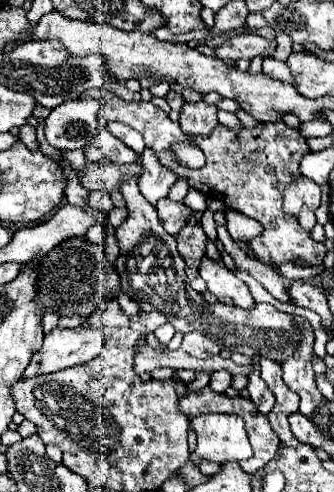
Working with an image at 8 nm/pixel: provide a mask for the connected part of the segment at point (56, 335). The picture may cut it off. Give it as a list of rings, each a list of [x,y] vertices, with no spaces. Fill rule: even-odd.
[[[56,328],[44,336],[42,348],[32,356],[24,370],[24,378],[84,364],[96,358],[100,348],[104,348],[104,334],[100,328]]]

